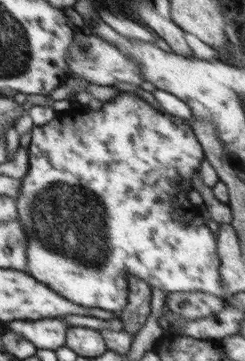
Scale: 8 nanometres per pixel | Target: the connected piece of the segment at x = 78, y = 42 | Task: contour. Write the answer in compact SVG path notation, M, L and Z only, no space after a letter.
M78 32L72 42L71 50L67 59L67 77L80 77L92 82L92 85L114 87L119 82L141 86L144 82L141 66L127 58L114 44L105 42L98 36L85 36Z

